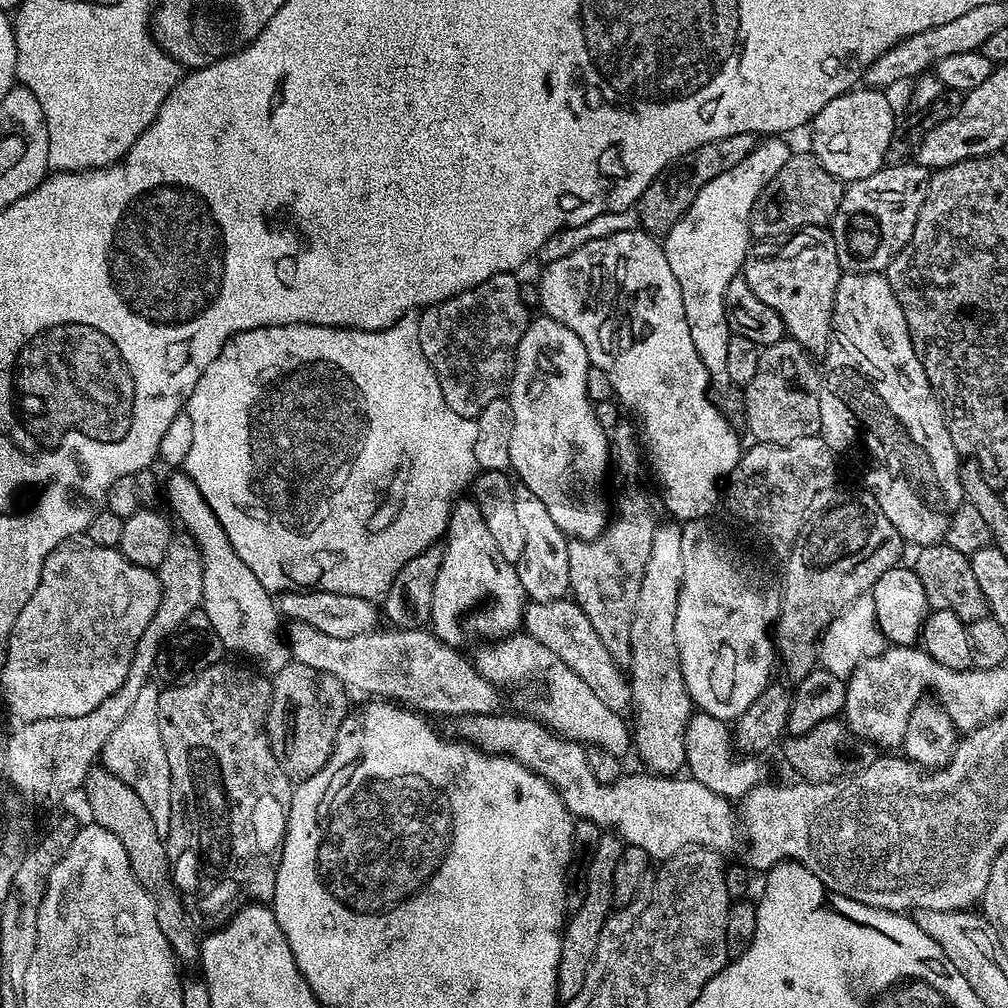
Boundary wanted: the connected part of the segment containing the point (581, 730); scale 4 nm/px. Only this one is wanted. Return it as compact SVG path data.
M513 634L499 640L484 642L474 657L476 672L482 674L496 688L513 688L516 695L525 702L523 711L535 718L545 728L551 728L557 736L574 740L585 746L595 746L615 756L627 757L630 752L630 724L619 712L610 710L603 702L598 702L594 690L574 674L542 642L527 634Z

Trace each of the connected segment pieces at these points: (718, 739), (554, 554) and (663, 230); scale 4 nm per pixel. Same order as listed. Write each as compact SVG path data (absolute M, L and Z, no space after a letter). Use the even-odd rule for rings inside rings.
M699 710L693 711L684 731L684 745L686 746L684 763L687 771L692 771L689 772L691 779L702 782L702 786L714 790L714 794L726 796L736 802L761 783L760 764L756 761L759 759L741 758L737 755L734 751L733 729L723 720Z
M522 483L516 484L514 506L518 509L518 518L522 521L522 534L526 542L522 546L522 558L516 563L516 573L524 587L524 595L533 604L554 602L565 599L570 592L570 558L568 557L569 537L550 518L545 504Z
M757 133L730 134L730 138L718 138L714 142L706 142L706 146L698 146L690 150L681 160L677 160L672 167L666 169L642 194L638 211L640 214L640 228L657 237L663 237L686 214L686 210L698 198L698 190L710 182L710 178L718 178L718 174L726 174L730 166L738 166L746 154L755 150L758 143Z

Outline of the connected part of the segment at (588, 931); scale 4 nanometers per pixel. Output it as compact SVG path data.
M605 831L598 838L598 848L587 865L587 872L582 881L582 906L567 917L561 935L562 954L558 958L558 982L556 995L561 1001L574 998L578 990L582 990L582 982L586 982L586 970L590 970L594 950L598 950L598 937L602 931L602 922L614 910L612 895L614 894L614 866L618 858L622 858L622 850L626 847L623 840L615 832Z

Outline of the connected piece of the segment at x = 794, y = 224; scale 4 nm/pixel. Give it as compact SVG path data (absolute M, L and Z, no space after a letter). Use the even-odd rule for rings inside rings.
M793 154L774 174L774 178L758 194L750 218L751 235L760 242L776 242L787 238L801 228L818 228L831 225L834 214L844 197L845 185L830 174L811 154Z

